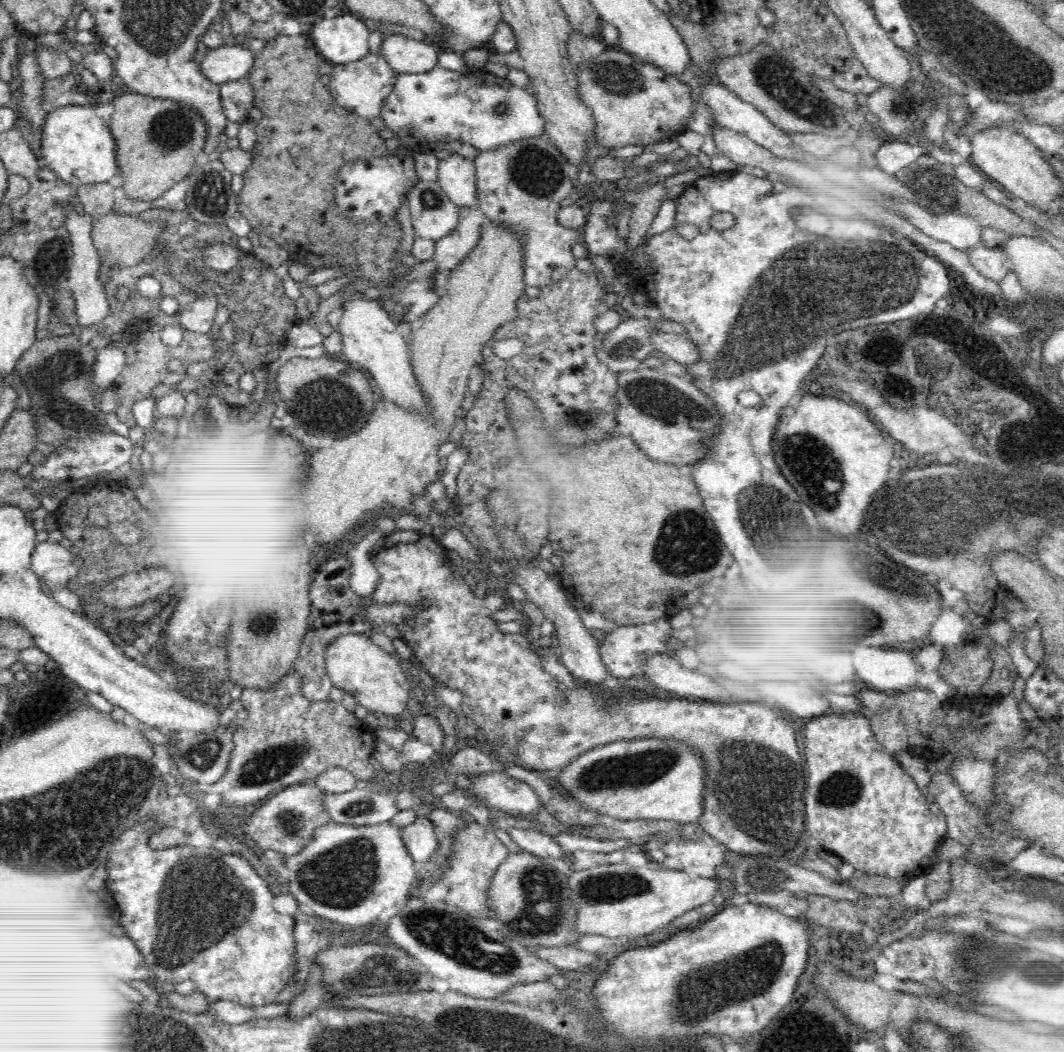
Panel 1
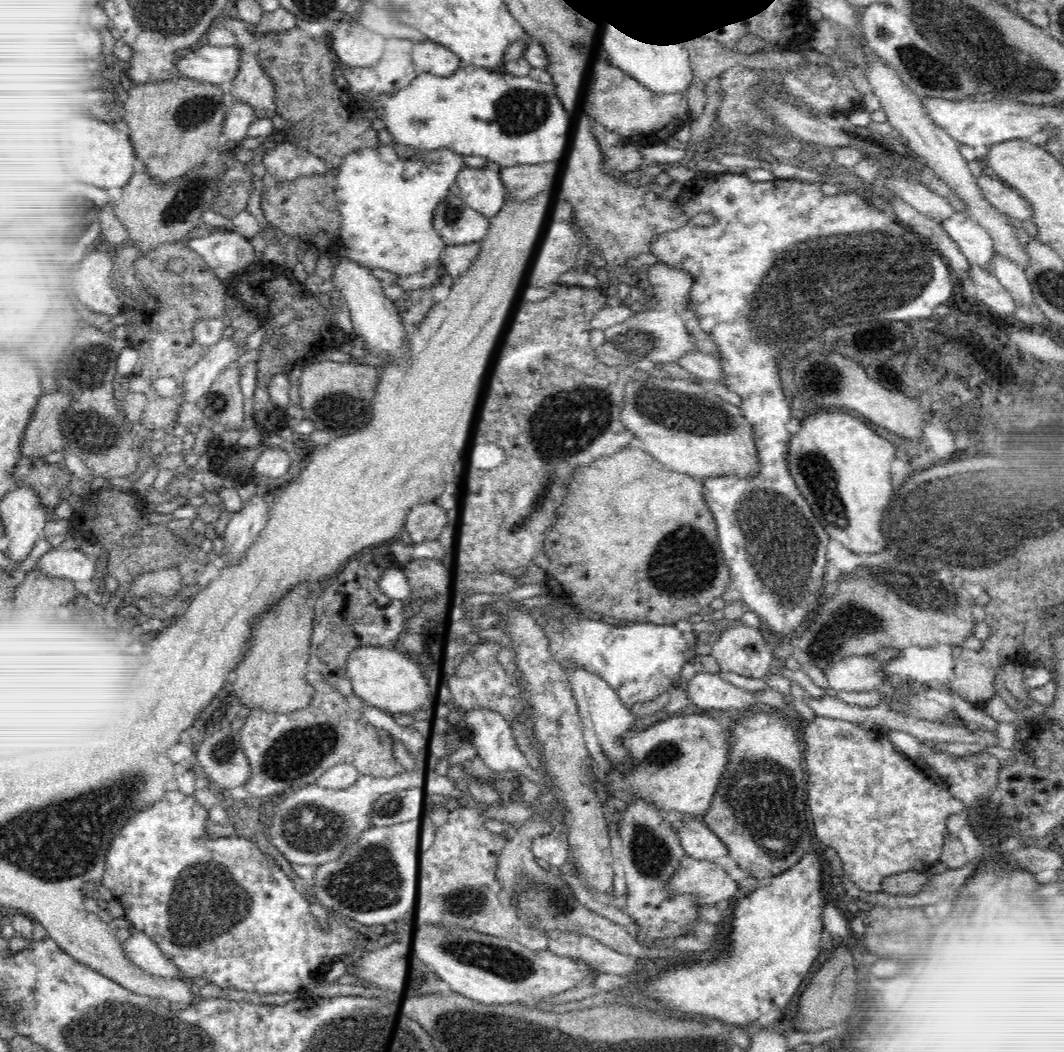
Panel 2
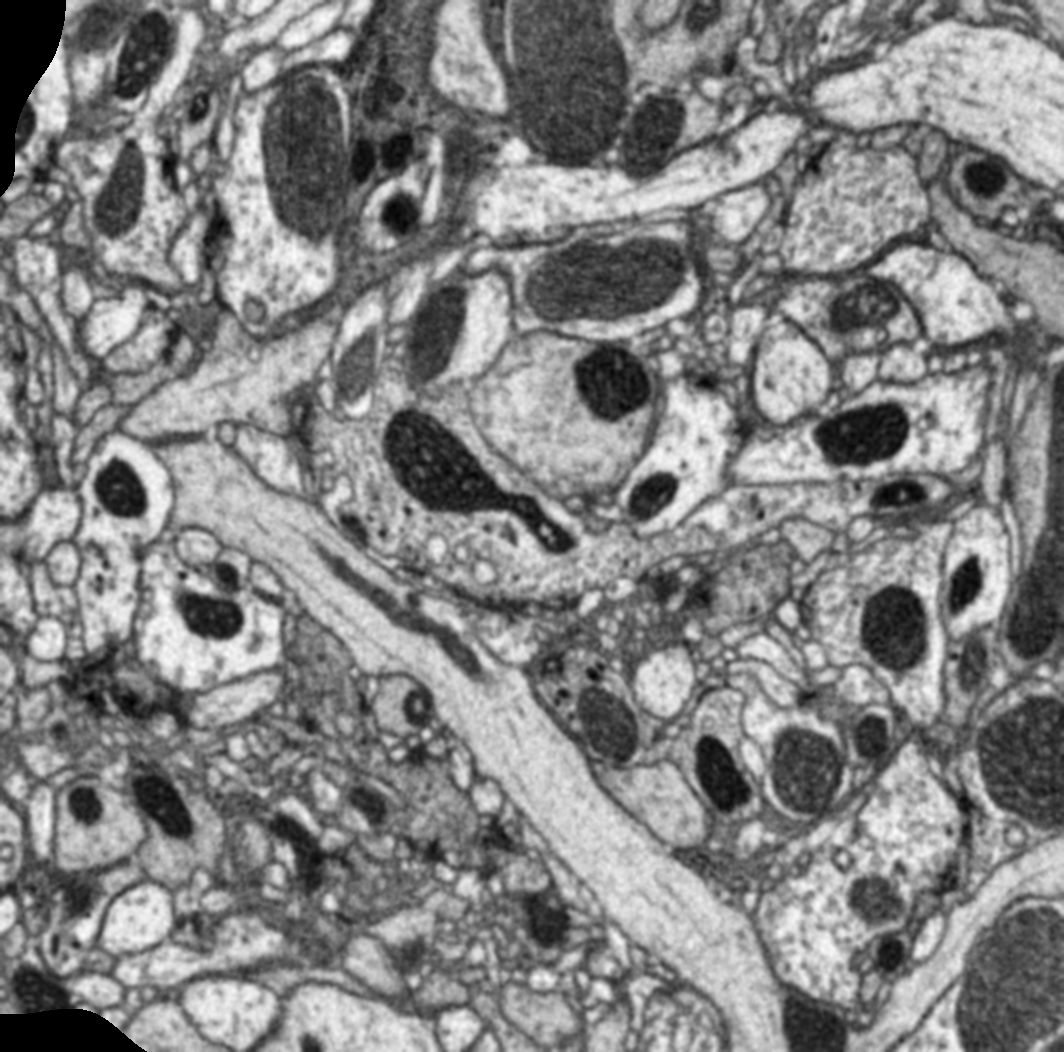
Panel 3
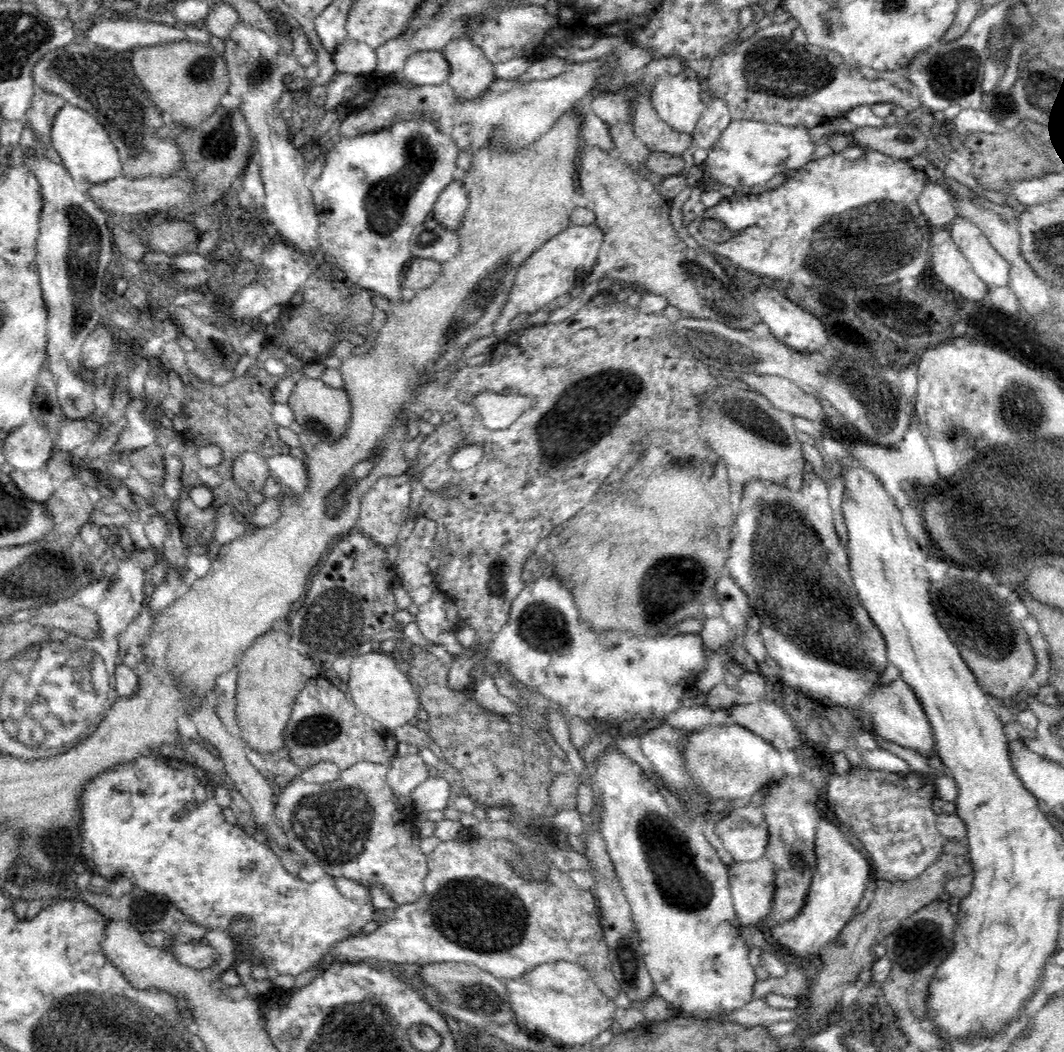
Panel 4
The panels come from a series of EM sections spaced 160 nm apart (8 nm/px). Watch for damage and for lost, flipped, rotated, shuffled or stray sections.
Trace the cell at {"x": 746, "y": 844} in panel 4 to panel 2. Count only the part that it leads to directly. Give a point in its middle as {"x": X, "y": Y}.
{"x": 698, "y": 843}

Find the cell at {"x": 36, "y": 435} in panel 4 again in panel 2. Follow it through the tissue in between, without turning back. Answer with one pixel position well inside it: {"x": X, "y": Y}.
{"x": 23, "y": 515}

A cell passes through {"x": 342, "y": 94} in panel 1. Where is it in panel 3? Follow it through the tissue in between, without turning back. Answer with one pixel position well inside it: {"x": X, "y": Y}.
{"x": 62, "y": 601}

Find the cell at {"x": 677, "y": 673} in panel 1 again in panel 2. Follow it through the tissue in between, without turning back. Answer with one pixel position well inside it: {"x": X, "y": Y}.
{"x": 707, "y": 692}

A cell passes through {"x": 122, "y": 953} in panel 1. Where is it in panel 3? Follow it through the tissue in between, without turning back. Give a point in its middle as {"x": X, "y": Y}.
{"x": 926, "y": 940}

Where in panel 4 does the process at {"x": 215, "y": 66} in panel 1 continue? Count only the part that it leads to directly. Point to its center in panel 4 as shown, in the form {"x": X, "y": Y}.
{"x": 114, "y": 35}

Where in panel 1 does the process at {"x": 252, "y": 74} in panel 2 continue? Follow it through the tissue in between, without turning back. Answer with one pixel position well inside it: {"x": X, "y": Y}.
{"x": 238, "y": 101}

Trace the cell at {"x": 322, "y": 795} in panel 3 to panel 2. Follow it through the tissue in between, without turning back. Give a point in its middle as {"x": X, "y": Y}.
{"x": 222, "y": 355}

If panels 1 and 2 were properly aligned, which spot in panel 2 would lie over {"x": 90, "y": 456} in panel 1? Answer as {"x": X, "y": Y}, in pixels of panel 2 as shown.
{"x": 95, "y": 457}

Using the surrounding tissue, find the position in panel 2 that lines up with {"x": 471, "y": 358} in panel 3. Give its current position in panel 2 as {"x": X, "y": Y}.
{"x": 692, "y": 454}

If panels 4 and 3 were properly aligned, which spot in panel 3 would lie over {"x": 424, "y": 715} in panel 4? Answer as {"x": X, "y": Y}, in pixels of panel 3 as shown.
{"x": 694, "y": 638}

